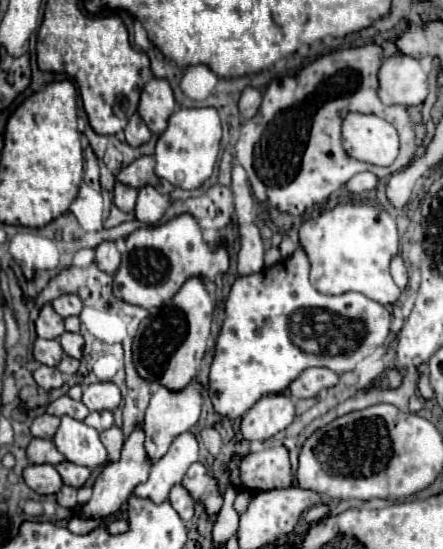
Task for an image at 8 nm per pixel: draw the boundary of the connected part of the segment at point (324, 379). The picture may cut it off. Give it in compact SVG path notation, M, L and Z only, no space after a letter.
M308 367L300 377L296 377L290 387L288 393L294 399L302 399L302 397L314 397L320 393L320 389L324 387L334 387L338 383L338 375L326 367Z

